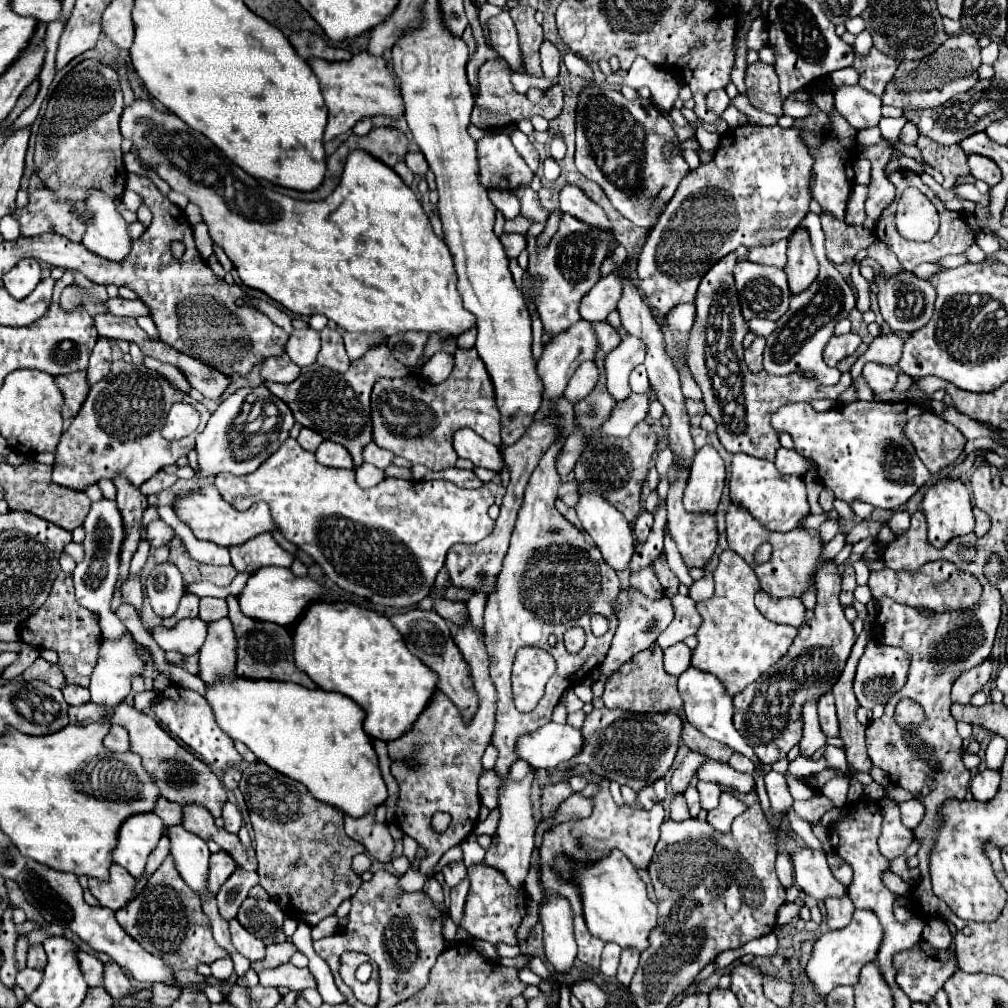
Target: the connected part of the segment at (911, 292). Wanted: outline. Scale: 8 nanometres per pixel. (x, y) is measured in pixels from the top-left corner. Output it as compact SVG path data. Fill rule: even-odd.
M903 270L901 274L897 274L893 278L885 278L881 274L877 286L881 288L881 292L879 292L879 310L881 310L881 316L883 316L885 324L895 334L899 334L899 332L911 334L911 332L923 328L929 322L929 318L933 314L933 302L935 302L935 290L929 284L929 280L921 280L921 278L913 276L911 272Z

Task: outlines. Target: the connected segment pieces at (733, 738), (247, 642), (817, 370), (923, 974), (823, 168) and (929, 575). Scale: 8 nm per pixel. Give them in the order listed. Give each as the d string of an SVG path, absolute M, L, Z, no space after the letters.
M693 666L687 668L681 676L679 676L679 694L683 698L685 704L685 716L687 722L693 724L697 730L701 730L705 736L723 742L727 746L731 746L735 752L743 754L745 758L749 758L757 768L761 768L761 760L757 758L757 754L751 750L751 746L743 740L743 736L739 736L739 732L733 726L733 698L727 694L725 686L711 674L703 674L701 670L695 670Z
M229 596L227 598L227 606L229 606L229 618L235 626L237 632L237 676L241 678L249 678L249 680L283 680L283 682L295 682L301 684L305 688L317 688L315 682L311 682L311 678L301 672L295 666L295 658L293 658L293 638L291 638L291 630L273 622L261 622L261 620L253 620L249 616L245 616L239 608L237 598Z
M809 210L805 216L805 224L813 238L815 256L821 264L821 270L819 270L819 276L815 278L815 282L807 290L791 296L789 310L783 314L783 318L777 320L775 334L771 334L771 338L767 338L763 366L767 372L771 372L775 376L787 376L787 374L793 374L793 370L811 370L821 384L835 386L841 378L841 372L837 368L827 368L827 364L823 362L823 346L827 344L827 338L831 338L835 324L841 318L847 318L849 312L855 308L855 294L853 294L851 286L845 282L845 278L839 274L835 264L831 264L825 256L823 230L821 230L819 216Z
M921 940L915 946L899 952L893 956L893 966L895 966L895 982L897 986L909 996L911 1002L923 1002L929 1004L935 994L939 992L939 988L943 988L943 984L959 970L957 964L957 954L953 950L937 950L933 948L929 942Z
M835 112L831 116L831 136L825 140L821 148L813 148L811 154L815 158L815 186L813 186L813 198L819 202L823 210L829 210L837 220L845 218L845 208L847 200L853 188L853 162L857 158L857 140L855 140L857 130L847 126L843 118Z
M947 560L931 562L919 570L889 570L889 568L871 570L869 588L873 592L873 598L889 596L899 604L907 604L913 608L927 608L933 612L971 608L981 598L979 580L971 572L957 568Z

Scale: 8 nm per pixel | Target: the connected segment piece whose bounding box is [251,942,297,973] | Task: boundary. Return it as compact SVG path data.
M283 942L283 944L271 944L267 946L267 958L260 961L251 962L251 968L257 973L265 968L273 968L279 964L289 962L289 958L297 952L293 942Z

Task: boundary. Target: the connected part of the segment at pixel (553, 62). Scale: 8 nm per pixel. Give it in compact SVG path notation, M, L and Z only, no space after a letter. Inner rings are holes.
M545 40L545 42L541 44L539 56L541 56L543 76L545 76L545 78L555 78L555 76L559 74L559 64L561 64L561 54L559 54L559 50L555 48L555 44L551 44L551 42Z

